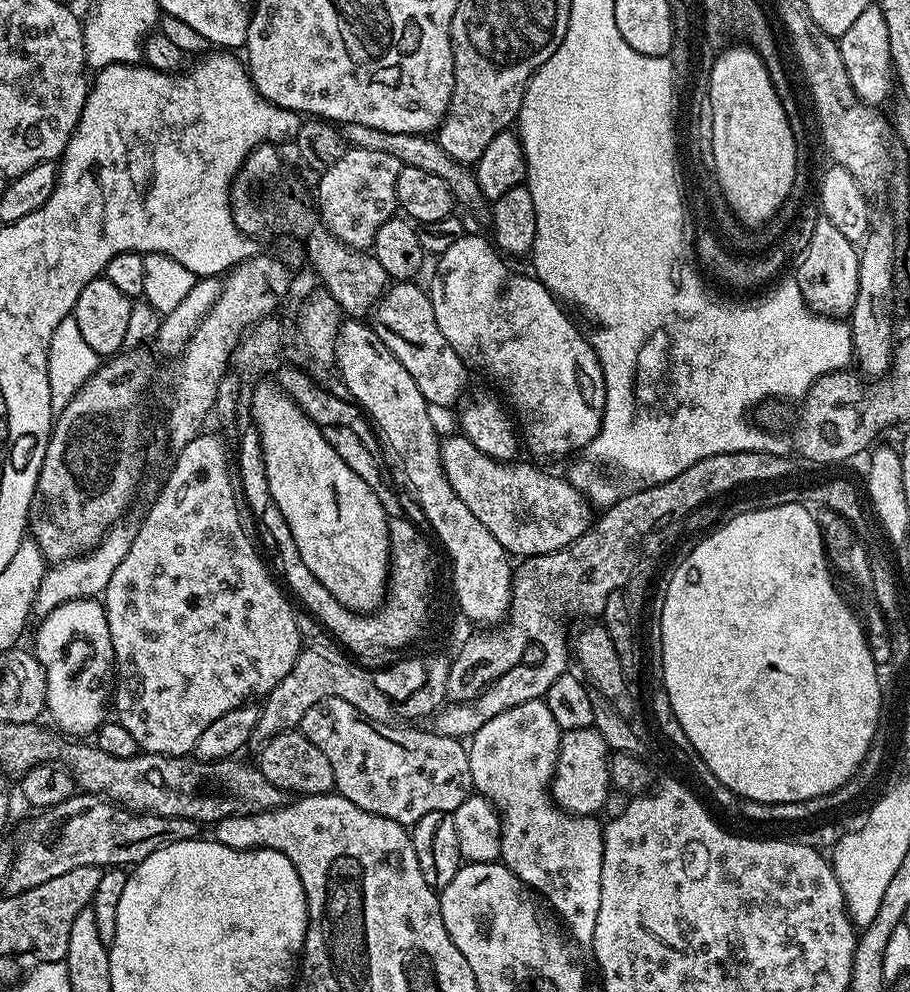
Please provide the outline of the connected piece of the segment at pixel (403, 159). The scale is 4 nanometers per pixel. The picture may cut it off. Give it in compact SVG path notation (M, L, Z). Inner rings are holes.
M345 124L345 145L362 150L378 150L378 154L390 154L390 158L398 158L401 166L409 168L418 166L418 170L426 170L429 174L438 174L442 182L450 186L455 203L465 204L468 208L476 208L485 203L482 190L476 181L476 173L471 167L460 164L446 150L442 150L439 139L429 138L424 134L390 134L386 130L374 130L374 126L362 126L361 124Z

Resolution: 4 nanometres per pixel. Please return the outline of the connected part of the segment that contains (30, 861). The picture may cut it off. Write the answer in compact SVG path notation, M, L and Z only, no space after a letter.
M77 794L62 802L54 810L56 825L45 830L41 836L24 836L14 848L12 868L6 881L7 891L25 892L58 874L78 870L78 866L135 866L154 850L170 846L174 842L197 839L197 821L190 818L156 816L152 812L134 812L122 808L111 800L95 794Z

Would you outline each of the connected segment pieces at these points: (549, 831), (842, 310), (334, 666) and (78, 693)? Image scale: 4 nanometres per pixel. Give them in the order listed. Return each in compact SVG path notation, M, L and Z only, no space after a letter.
M544 700L522 702L522 706L502 710L498 718L490 718L486 726L470 737L468 761L473 789L485 796L500 813L500 860L523 884L547 901L551 911L566 925L567 935L577 945L588 946L594 938L598 906L602 902L604 830L596 816L571 816L557 808L552 799L550 789L560 753L561 735L562 729L558 722L554 722L554 714L550 714Z
M819 219L809 245L802 249L800 265L796 268L794 279L802 290L802 298L811 306L812 311L822 316L844 318L854 306L854 298L858 298L858 262L860 254L857 245L845 238L834 222Z
M304 648L290 674L286 674L286 678L282 678L282 682L278 682L278 686L263 697L255 739L263 742L279 732L299 729L306 710L310 710L314 702L322 702L322 698L342 698L372 720L388 722L393 719L392 712L394 716L393 701L375 684L371 671L363 672L358 665L344 658L329 660L326 653L317 655L315 651Z
M99 599L72 600L43 616L36 628L34 655L46 674L46 712L65 737L88 738L105 723L104 707L109 707L110 693L114 688L114 642L110 642L110 626Z

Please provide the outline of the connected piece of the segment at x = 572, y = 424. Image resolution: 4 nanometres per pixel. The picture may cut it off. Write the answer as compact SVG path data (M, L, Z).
M465 234L458 238L458 242L454 242L454 246L450 246L450 250L439 253L437 260L440 261L437 262L436 273L432 276L430 295L434 306L434 318L438 318L438 326L442 330L442 335L446 337L446 342L450 342L450 346L454 346L456 353L464 359L465 365L471 366L473 369L475 369L474 367L481 368L482 371L489 372L496 379L497 386L504 391L505 397L503 396L503 399L510 405L511 411L518 421L523 447L526 452L528 448L529 454L533 456L529 457L533 461L544 462L540 460L552 460L555 456L568 456L571 452L578 451L579 448L580 451L587 449L589 442L598 434L604 417L604 375L602 374L602 366L596 357L596 351L592 349L586 336L583 336L572 325L571 318L563 312L565 309L562 307L561 301L553 296L550 289L541 280L537 280L535 275L523 276L522 273L508 268L509 261L501 255L495 243L487 235L484 236Z

